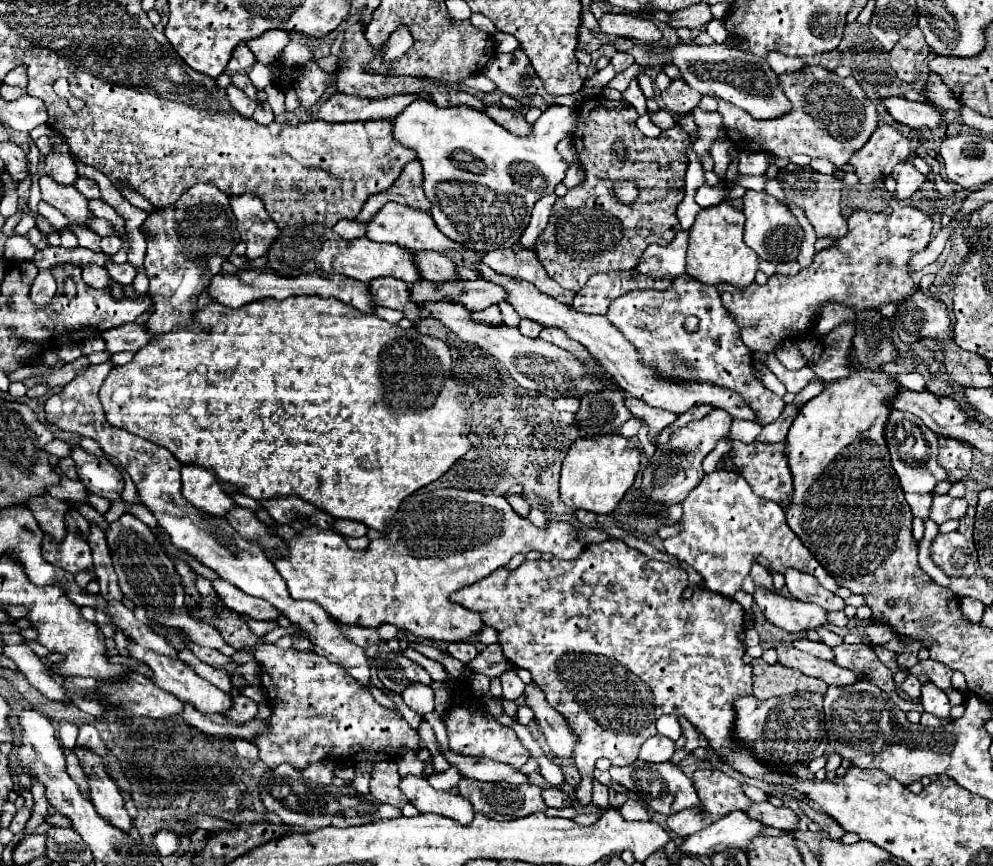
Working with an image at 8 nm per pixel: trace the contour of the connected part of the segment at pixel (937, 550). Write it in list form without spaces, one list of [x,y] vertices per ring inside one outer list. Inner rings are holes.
[[[959,531],[947,535],[939,533],[931,545],[931,559],[949,577],[971,577],[977,573],[977,551],[969,547]]]

